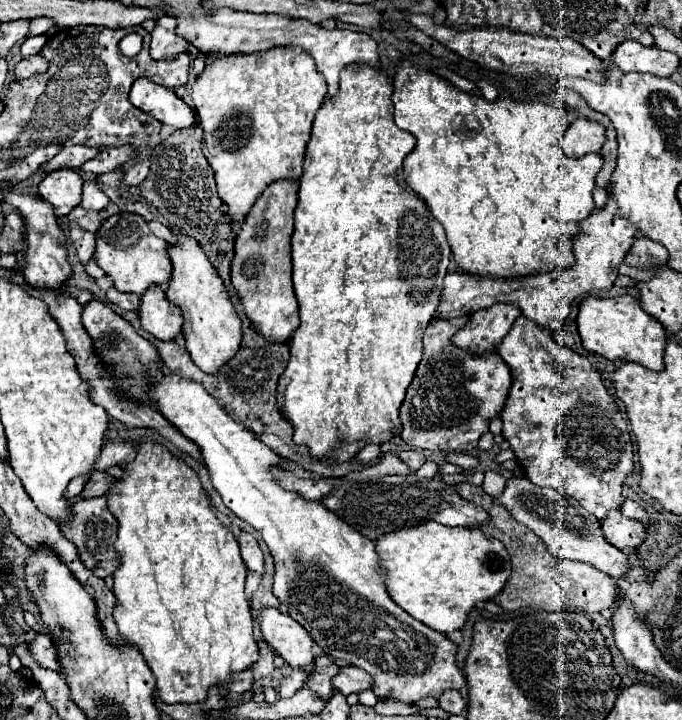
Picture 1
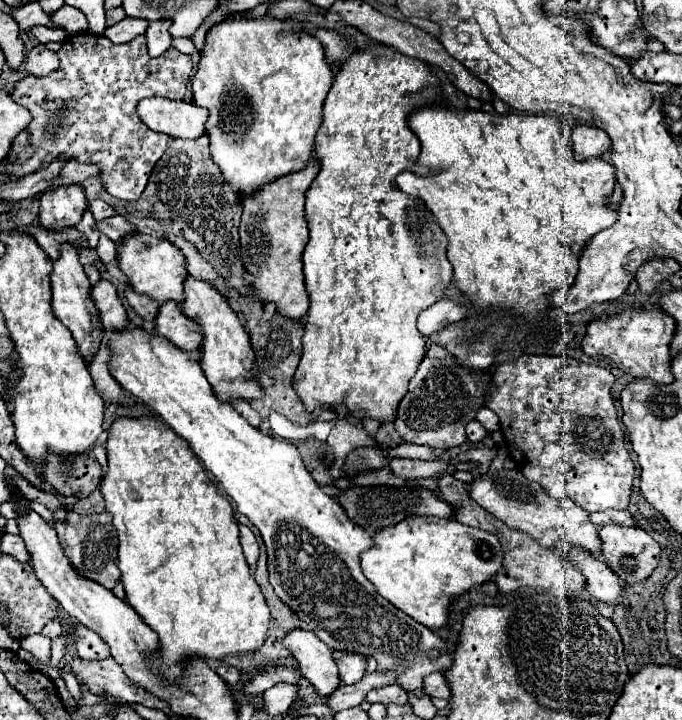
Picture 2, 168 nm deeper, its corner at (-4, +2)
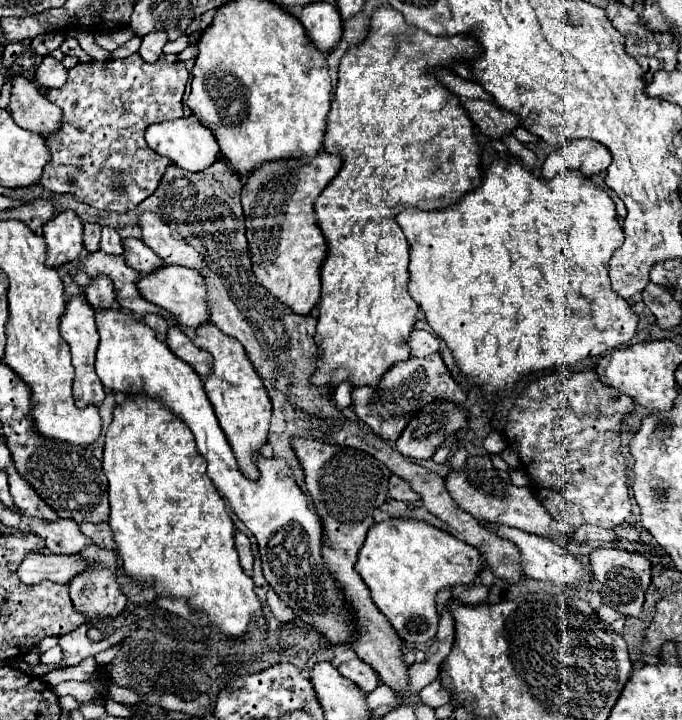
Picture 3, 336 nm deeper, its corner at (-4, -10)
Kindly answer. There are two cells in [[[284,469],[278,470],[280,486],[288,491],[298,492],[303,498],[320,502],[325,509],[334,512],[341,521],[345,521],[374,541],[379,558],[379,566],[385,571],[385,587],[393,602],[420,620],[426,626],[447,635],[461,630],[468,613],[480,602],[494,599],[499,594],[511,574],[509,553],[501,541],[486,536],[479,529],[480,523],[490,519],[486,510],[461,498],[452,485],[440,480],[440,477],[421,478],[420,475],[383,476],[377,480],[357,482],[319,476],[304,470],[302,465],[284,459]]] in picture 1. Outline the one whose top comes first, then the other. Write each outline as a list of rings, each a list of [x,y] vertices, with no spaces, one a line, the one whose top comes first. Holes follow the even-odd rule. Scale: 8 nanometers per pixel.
[[[284,459],[284,469],[278,470],[280,486],[288,491],[298,492],[303,498],[320,502],[325,509],[334,512],[341,521],[353,529],[376,541],[382,534],[394,532],[400,528],[410,528],[428,522],[437,521],[449,527],[479,527],[480,523],[490,519],[486,510],[461,498],[452,485],[440,480],[440,477],[421,478],[420,475],[383,476],[377,480],[357,482],[319,476],[304,470],[302,465]]]
[[[437,521],[418,524],[410,528],[400,528],[382,534],[374,541],[379,558],[379,566],[385,571],[385,587],[393,602],[420,620],[426,626],[447,635],[461,630],[468,613],[480,602],[494,599],[499,594],[511,574],[509,553],[501,541],[486,536],[479,527],[449,527]]]

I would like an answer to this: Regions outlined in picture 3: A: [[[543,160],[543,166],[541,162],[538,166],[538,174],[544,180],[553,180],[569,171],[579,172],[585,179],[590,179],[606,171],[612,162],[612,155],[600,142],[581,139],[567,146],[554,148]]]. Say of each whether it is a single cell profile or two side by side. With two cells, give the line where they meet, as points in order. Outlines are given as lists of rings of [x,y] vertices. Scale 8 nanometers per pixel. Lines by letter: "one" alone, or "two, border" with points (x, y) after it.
A: one

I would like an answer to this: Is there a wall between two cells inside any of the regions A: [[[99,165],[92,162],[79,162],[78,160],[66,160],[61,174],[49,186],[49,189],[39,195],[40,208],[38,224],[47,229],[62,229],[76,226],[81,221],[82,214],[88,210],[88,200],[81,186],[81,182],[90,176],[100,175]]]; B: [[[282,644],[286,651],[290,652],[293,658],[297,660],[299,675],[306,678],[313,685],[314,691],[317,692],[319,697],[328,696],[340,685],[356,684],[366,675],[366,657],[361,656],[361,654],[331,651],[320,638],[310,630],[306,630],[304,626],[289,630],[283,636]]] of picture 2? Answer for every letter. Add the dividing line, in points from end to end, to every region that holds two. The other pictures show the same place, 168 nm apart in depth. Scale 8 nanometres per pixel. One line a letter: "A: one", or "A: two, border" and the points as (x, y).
A: two, border (80, 185), (70, 182), (59, 184), (49, 189)
B: two, border (332, 651), (331, 657), (336, 665), (337, 681), (340, 684)

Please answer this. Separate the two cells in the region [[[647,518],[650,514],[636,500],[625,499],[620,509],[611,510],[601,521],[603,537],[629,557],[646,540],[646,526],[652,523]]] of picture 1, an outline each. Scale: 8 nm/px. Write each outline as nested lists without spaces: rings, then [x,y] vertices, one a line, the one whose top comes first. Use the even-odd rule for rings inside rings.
[[[625,499],[624,504],[620,506],[621,514],[632,520],[638,520],[642,522],[645,526],[650,525],[652,520],[647,520],[650,518],[650,514],[645,511],[645,509],[637,503],[636,500]]]
[[[621,509],[611,510],[600,524],[603,537],[627,557],[646,540],[646,526],[638,520],[623,516]]]

